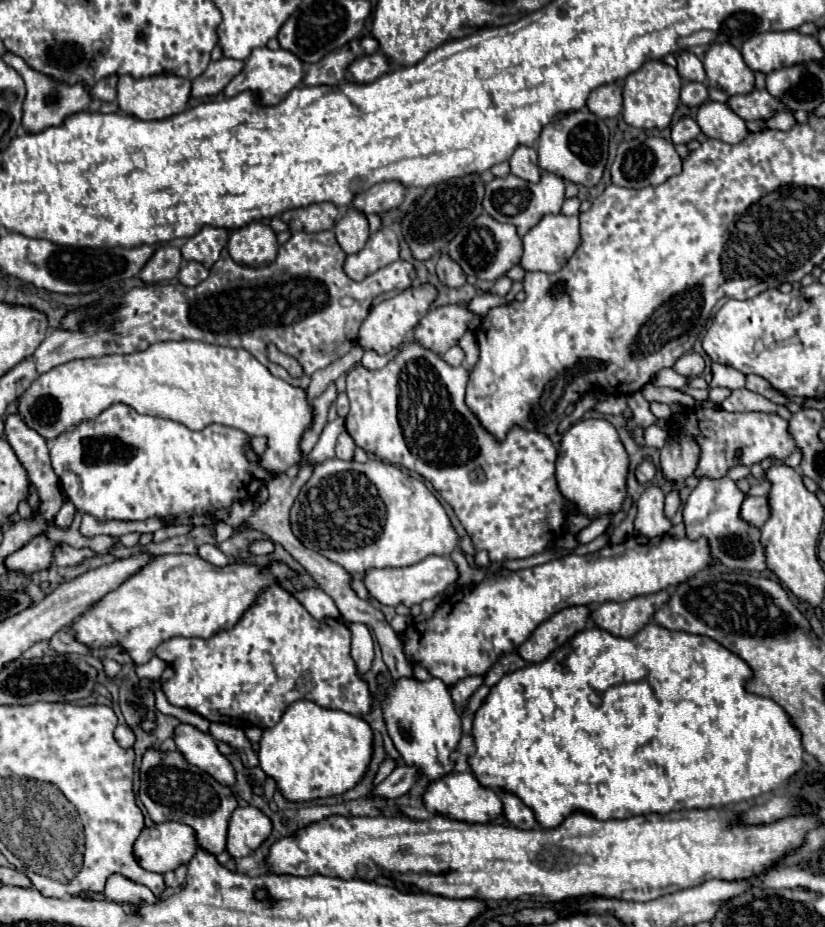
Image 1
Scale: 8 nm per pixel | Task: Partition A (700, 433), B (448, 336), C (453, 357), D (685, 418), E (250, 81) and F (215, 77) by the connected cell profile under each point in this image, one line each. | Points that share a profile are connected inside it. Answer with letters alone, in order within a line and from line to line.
A D
B
C
E
F

